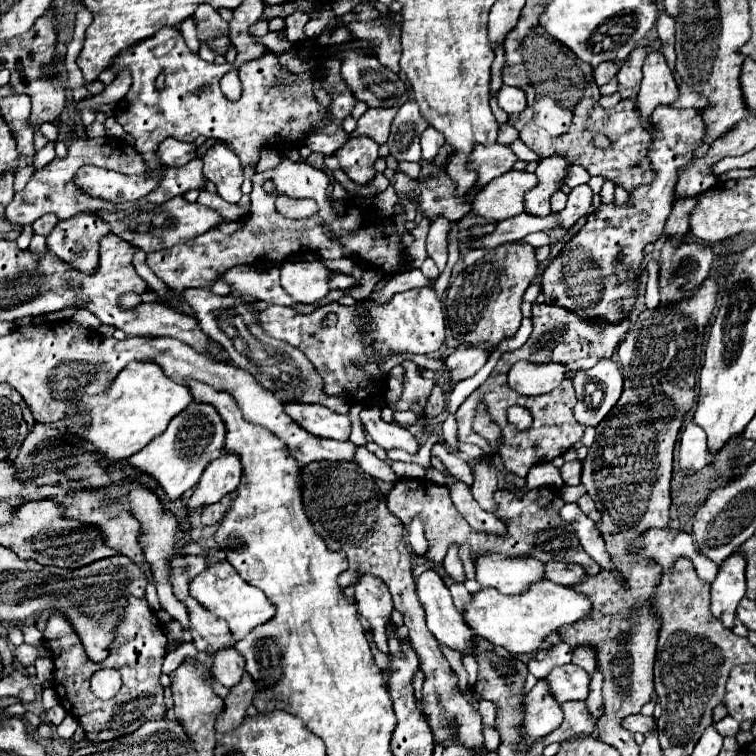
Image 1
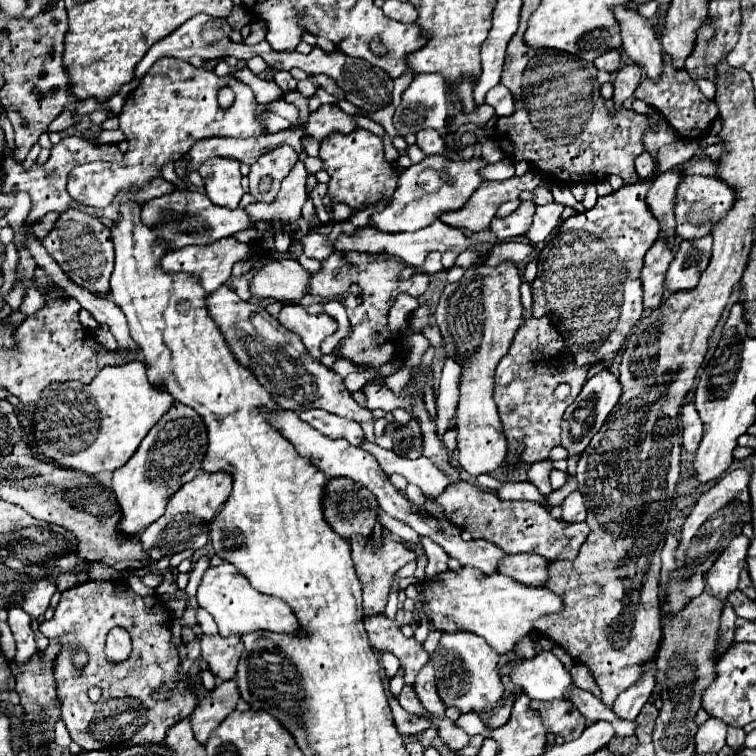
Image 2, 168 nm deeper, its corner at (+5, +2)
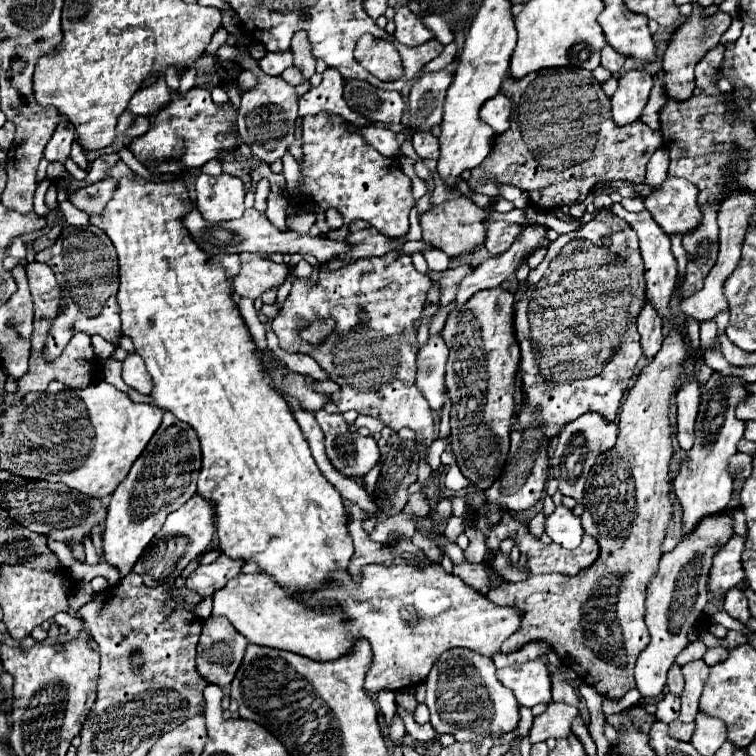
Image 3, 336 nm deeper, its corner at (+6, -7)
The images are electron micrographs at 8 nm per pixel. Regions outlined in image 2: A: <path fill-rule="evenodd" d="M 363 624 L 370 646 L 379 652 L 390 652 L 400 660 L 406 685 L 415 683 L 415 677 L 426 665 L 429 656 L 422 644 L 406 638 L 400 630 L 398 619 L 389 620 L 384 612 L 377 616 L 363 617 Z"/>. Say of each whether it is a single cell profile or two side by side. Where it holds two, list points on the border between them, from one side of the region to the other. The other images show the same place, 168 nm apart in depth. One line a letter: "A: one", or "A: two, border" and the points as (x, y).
A: one

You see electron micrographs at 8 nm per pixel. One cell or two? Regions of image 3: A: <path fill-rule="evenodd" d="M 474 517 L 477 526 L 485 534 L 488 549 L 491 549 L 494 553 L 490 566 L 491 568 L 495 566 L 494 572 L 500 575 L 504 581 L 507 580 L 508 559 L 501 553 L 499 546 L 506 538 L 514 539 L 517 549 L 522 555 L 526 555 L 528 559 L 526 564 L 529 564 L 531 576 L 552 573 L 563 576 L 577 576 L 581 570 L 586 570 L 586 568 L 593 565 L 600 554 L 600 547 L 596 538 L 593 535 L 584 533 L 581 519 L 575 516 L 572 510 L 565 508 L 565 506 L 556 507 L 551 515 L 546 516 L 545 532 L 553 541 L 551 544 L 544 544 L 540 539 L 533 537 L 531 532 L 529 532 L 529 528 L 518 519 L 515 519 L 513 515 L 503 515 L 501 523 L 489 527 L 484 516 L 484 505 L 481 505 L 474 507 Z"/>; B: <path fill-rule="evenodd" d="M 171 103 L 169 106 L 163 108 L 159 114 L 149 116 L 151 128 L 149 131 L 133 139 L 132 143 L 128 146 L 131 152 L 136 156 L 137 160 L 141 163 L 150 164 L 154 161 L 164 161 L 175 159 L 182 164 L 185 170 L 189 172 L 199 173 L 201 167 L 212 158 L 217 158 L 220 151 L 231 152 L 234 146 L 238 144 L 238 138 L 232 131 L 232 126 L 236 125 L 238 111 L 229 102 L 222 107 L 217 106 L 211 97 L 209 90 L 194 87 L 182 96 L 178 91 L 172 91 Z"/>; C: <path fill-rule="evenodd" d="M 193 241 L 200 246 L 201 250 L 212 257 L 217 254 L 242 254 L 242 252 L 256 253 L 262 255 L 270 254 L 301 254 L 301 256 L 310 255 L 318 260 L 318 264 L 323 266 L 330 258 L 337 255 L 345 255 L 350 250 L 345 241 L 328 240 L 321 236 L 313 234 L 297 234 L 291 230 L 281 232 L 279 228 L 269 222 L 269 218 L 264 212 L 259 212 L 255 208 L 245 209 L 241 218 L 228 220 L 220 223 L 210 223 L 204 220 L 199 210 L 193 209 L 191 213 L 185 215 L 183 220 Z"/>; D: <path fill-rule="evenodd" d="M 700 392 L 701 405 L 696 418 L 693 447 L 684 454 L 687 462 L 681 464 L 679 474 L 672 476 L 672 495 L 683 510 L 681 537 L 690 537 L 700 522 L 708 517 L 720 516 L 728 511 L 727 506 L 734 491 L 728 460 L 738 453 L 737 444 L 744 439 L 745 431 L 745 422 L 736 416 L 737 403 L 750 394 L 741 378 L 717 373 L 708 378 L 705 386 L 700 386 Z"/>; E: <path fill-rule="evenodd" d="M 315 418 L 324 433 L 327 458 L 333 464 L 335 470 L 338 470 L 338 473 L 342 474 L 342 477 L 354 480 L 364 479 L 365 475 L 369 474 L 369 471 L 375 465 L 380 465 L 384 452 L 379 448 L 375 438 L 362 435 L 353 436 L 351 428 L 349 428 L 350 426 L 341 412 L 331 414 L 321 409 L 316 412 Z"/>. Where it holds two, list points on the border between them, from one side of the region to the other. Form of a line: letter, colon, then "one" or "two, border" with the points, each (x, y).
A: two, border (584, 533), (581, 536), (580, 544), (572, 549), (553, 543)
B: one
C: one
D: one
E: one

